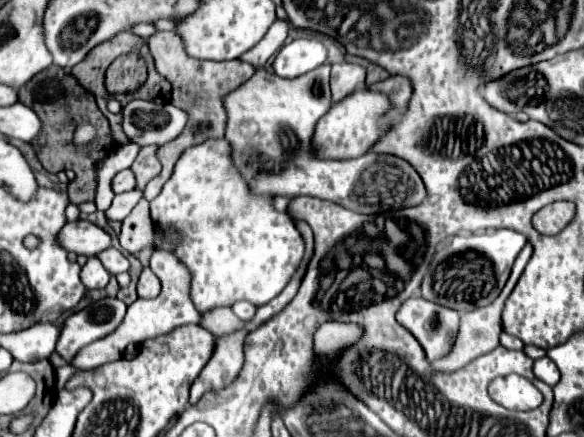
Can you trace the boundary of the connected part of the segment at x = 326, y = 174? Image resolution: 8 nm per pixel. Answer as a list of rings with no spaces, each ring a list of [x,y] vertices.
[[[276,21],[264,39],[244,53],[240,59],[250,63],[255,73],[238,89],[226,95],[224,105],[228,111],[226,139],[234,147],[234,161],[254,193],[272,195],[310,195],[328,201],[354,201],[354,185],[358,185],[358,173],[362,173],[362,161],[358,159],[320,159],[314,153],[314,129],[316,123],[332,107],[332,93],[328,85],[330,65],[322,65],[302,77],[282,79],[270,75],[264,68],[272,54],[284,45],[288,23]]]

